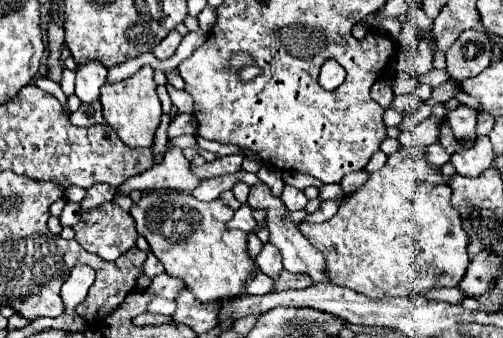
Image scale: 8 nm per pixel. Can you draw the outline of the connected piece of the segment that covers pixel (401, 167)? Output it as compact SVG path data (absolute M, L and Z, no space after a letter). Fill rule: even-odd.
M402 146L398 152L388 156L382 170L374 172L356 192L344 196L338 212L328 222L300 222L300 232L324 254L330 280L364 296L412 296L430 288L458 286L470 264L470 240L462 228L460 214L450 204L450 194L446 178L426 162L424 148Z

